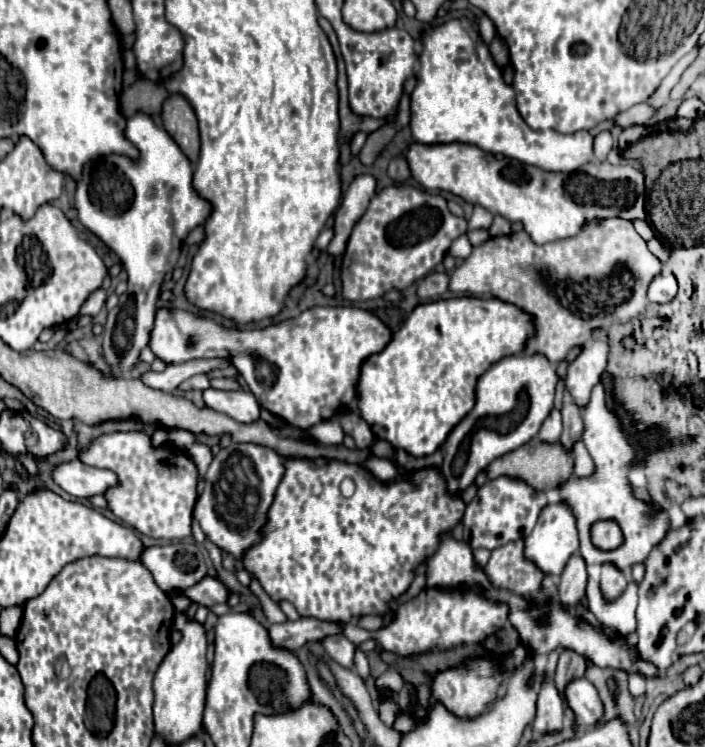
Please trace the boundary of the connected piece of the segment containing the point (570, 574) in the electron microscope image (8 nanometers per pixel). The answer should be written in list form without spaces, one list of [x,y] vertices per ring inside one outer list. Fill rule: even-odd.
[[[574,554],[570,558],[570,562],[566,564],[562,576],[560,576],[560,584],[558,584],[558,602],[566,608],[566,610],[576,610],[584,598],[584,590],[586,590],[586,564],[582,562],[582,558],[578,554]]]

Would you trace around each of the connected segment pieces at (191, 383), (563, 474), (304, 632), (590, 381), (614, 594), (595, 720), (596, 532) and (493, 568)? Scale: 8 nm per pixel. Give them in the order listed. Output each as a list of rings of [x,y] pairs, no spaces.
[[[196,374],[196,376],[192,376],[192,378],[188,378],[188,380],[184,380],[180,386],[178,386],[178,390],[206,390],[210,386],[210,380],[208,380],[208,376],[206,374]]]
[[[532,438],[526,446],[520,446],[518,450],[512,450],[510,454],[500,456],[486,466],[486,474],[490,480],[494,480],[498,476],[508,476],[508,478],[522,480],[528,486],[532,486],[534,490],[542,490],[542,492],[558,488],[560,484],[564,484],[570,478],[572,470],[574,470],[572,456],[566,454],[566,450],[562,450],[560,444],[550,446],[544,442],[538,442],[538,438]]]
[[[298,618],[296,622],[286,620],[282,624],[264,622],[264,626],[272,646],[288,652],[296,652],[310,640],[324,640],[326,636],[336,636],[344,630],[344,622],[328,622],[318,618]]]
[[[594,330],[594,342],[582,348],[580,356],[566,370],[566,388],[580,410],[586,408],[592,388],[606,370],[608,340],[604,330]]]
[[[612,564],[610,566],[602,566],[602,580],[600,580],[600,590],[606,602],[612,602],[616,598],[622,596],[622,592],[626,590],[626,580],[622,576],[620,570],[616,570]]]
[[[578,678],[568,686],[566,700],[568,700],[570,708],[574,710],[576,718],[584,726],[596,728],[596,726],[602,724],[604,704],[602,704],[602,700],[598,696],[598,690],[586,678]]]
[[[598,520],[590,528],[592,544],[598,550],[616,550],[624,544],[624,536],[620,530],[620,524],[616,520]]]
[[[522,540],[508,542],[506,546],[490,554],[484,566],[486,578],[494,588],[504,588],[514,594],[530,594],[538,590],[544,574],[534,570],[526,558],[522,558]]]

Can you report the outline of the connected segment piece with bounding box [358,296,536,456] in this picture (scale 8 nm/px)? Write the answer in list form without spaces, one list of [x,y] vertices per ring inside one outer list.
[[[464,296],[420,304],[406,318],[404,326],[394,332],[394,338],[386,350],[370,356],[364,362],[358,384],[360,416],[382,440],[388,440],[394,448],[402,448],[412,456],[434,454],[446,442],[452,428],[474,408],[474,390],[478,378],[500,358],[524,352],[526,342],[534,334],[534,316],[498,298],[482,300]]]

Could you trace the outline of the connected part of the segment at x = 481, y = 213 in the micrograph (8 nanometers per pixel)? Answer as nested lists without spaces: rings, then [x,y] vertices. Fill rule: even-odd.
[[[474,206],[474,214],[468,220],[468,228],[470,230],[490,228],[490,224],[492,224],[492,214],[486,208],[482,208],[482,206]]]

